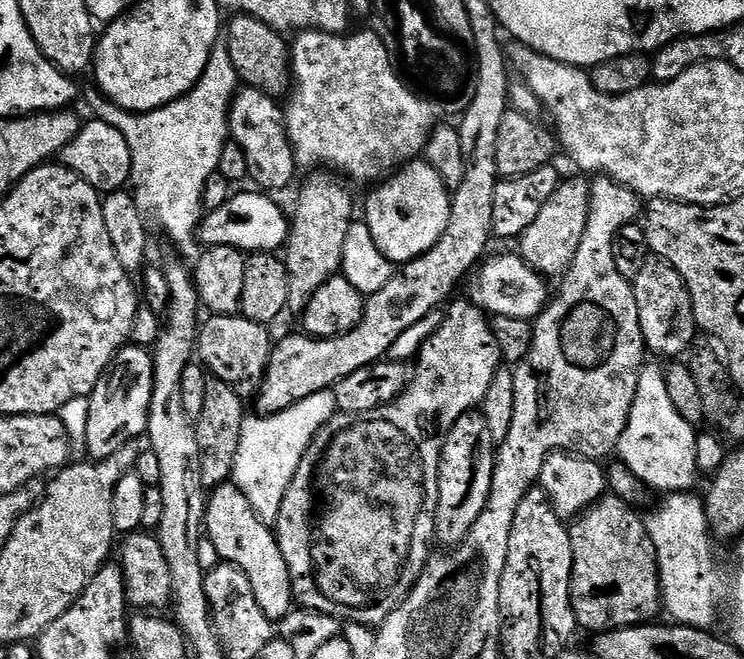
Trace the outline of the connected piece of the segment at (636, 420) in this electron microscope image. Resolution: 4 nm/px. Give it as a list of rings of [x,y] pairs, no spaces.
[[[656,362],[645,363],[640,370],[634,406],[630,406],[630,418],[620,439],[618,456],[649,489],[657,488],[660,494],[686,492],[695,489],[698,478],[695,460],[698,432],[678,410],[674,410],[674,402],[670,402],[670,393],[666,390],[664,368],[652,363]]]

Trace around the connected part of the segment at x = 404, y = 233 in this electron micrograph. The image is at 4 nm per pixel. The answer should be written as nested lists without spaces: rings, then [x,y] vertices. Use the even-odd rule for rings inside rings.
[[[422,158],[403,165],[369,192],[372,193],[364,204],[362,220],[373,236],[374,245],[393,265],[403,266],[426,254],[442,238],[446,222],[450,222],[452,198],[448,187],[438,178],[438,170]]]

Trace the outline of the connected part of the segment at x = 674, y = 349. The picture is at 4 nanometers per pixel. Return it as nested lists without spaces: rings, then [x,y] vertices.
[[[650,258],[644,263],[642,270],[638,270],[635,280],[632,281],[632,289],[638,302],[638,322],[642,326],[645,349],[651,355],[653,352],[656,356],[683,357],[680,355],[684,351],[687,353],[693,347],[692,339],[698,336],[698,329],[694,318],[694,310],[692,309],[692,296],[688,293],[688,287],[682,278],[682,274],[678,274],[678,270],[674,270],[674,266],[670,266],[670,262],[659,258]]]

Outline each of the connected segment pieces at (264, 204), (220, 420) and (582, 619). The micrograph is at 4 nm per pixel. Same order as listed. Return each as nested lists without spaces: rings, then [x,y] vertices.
[[[260,190],[252,192],[237,191],[226,206],[218,206],[218,210],[207,213],[201,219],[198,229],[198,239],[204,248],[230,246],[239,252],[251,254],[254,252],[279,253],[288,242],[289,217],[275,204],[271,195]]]
[[[209,375],[206,382],[206,398],[203,409],[194,419],[198,454],[200,455],[200,473],[205,489],[219,488],[231,481],[234,470],[234,458],[238,458],[238,442],[242,438],[242,426],[246,419],[245,401],[226,382]]]
[[[605,494],[596,504],[592,504],[579,516],[571,521],[570,531],[572,533],[572,609],[576,615],[577,625],[591,634],[601,632],[613,632],[615,628],[634,628],[638,624],[647,624],[655,621],[659,612],[662,612],[662,591],[660,589],[660,563],[654,550],[654,542],[648,533],[645,517],[639,516],[637,510],[631,503],[613,494]]]

